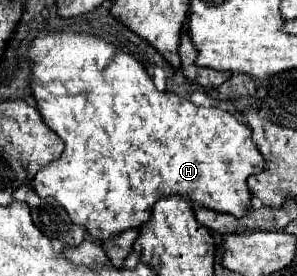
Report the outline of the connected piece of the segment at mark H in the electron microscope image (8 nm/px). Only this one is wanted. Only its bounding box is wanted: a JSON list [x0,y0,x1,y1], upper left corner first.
[29,33,265,241]

